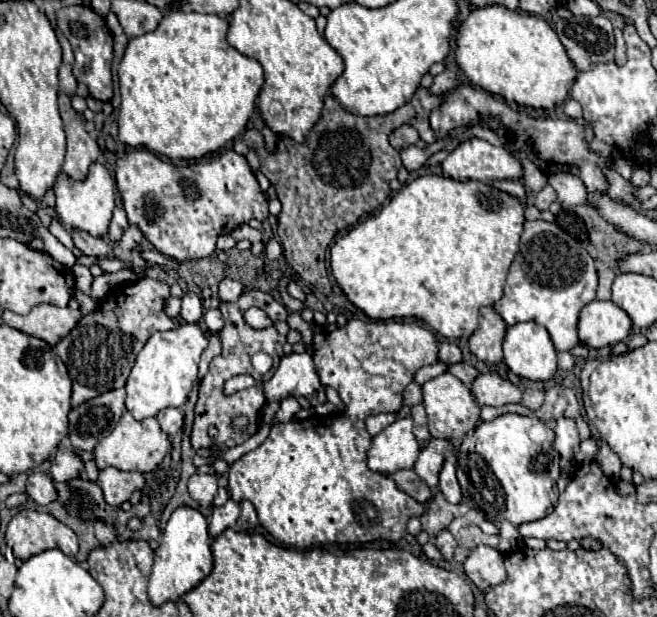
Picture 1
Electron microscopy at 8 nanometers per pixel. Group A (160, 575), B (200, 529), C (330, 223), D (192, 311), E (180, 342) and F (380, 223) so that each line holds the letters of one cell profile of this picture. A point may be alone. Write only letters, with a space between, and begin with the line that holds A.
A B
C
D
E
F

